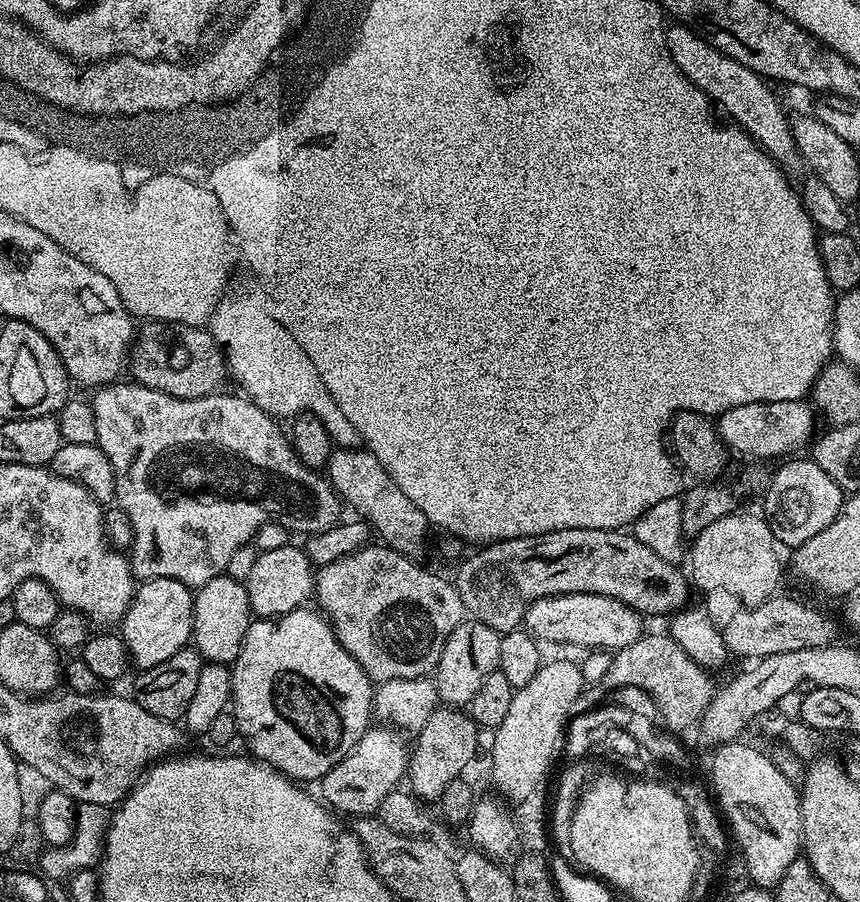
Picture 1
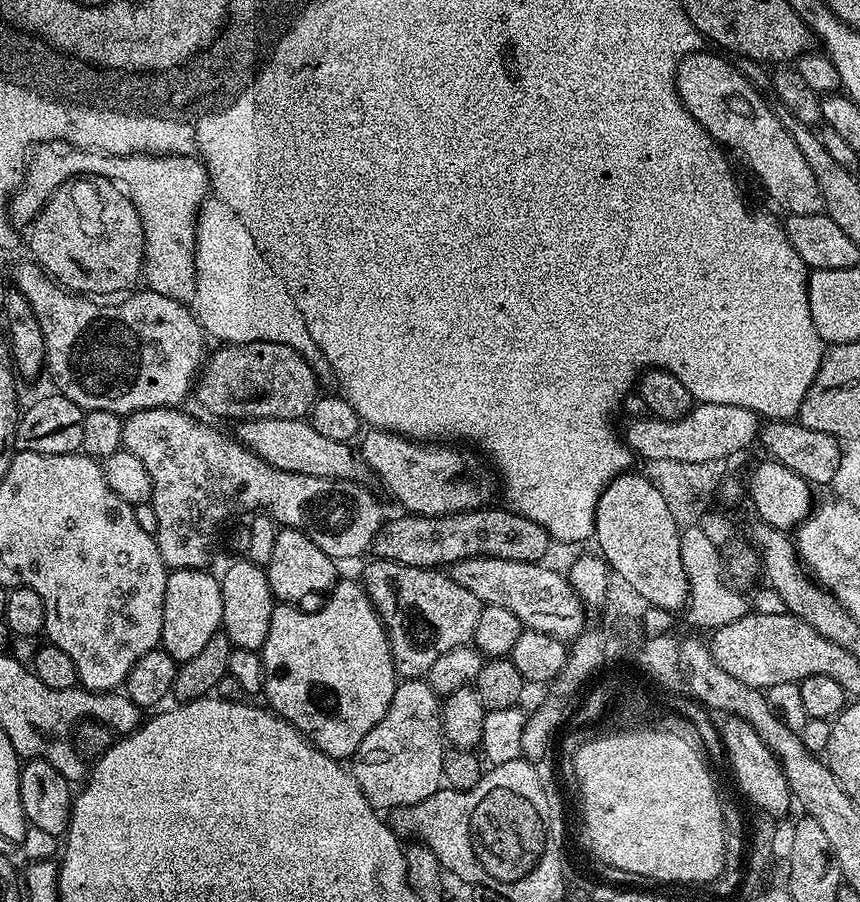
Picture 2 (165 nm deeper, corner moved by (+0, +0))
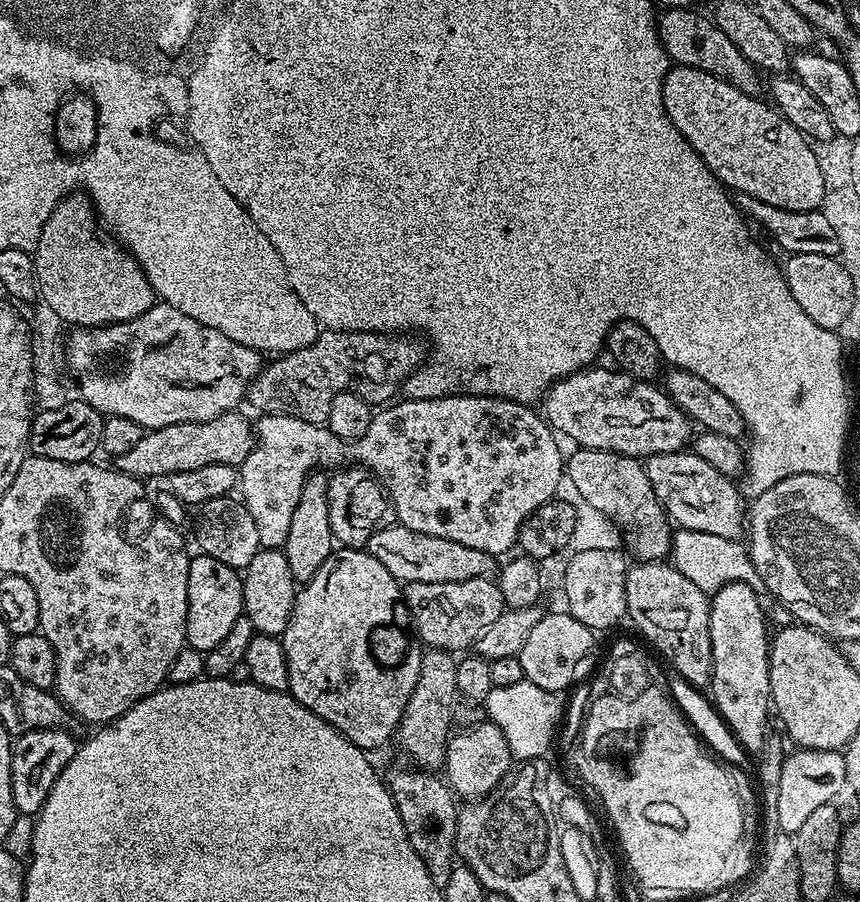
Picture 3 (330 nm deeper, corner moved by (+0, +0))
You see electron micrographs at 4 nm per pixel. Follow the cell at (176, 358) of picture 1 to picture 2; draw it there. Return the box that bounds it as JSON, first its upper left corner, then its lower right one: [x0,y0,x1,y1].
[194,342,315,422]

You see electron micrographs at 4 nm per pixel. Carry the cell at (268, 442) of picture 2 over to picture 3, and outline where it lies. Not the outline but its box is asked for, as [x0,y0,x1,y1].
[114,411,254,478]

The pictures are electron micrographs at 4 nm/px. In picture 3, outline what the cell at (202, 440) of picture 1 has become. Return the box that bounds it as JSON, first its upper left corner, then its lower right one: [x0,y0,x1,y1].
[328,466,394,548]

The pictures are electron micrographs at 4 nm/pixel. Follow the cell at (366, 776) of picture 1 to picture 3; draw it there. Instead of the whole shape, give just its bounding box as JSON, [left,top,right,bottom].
[395,648,458,770]

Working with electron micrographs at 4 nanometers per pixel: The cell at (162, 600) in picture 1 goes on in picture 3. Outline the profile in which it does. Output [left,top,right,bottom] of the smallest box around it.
[186,554,244,652]

